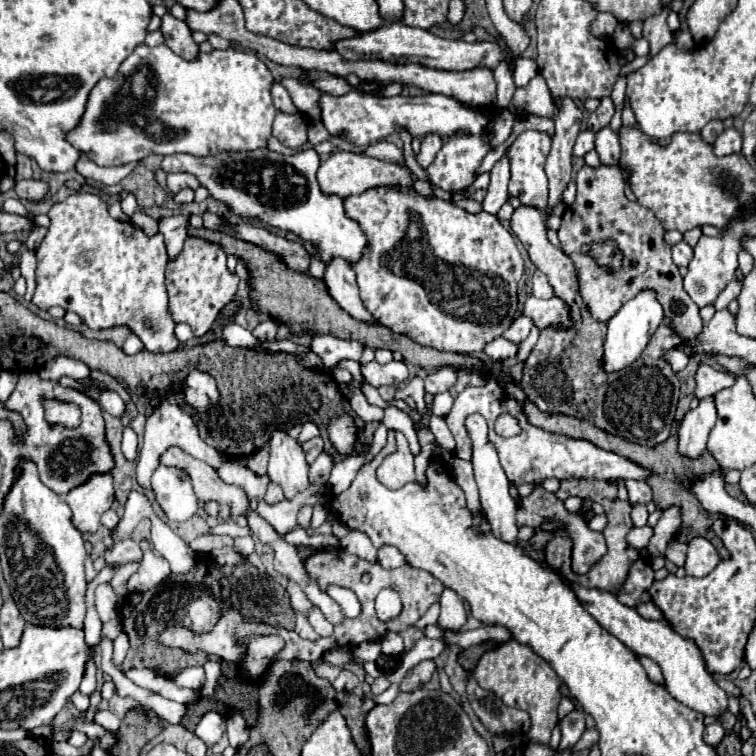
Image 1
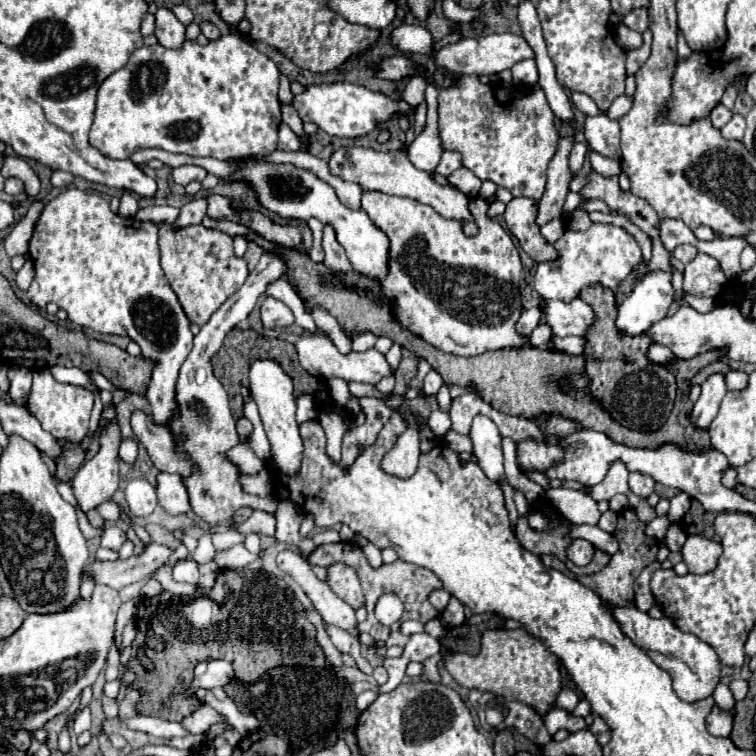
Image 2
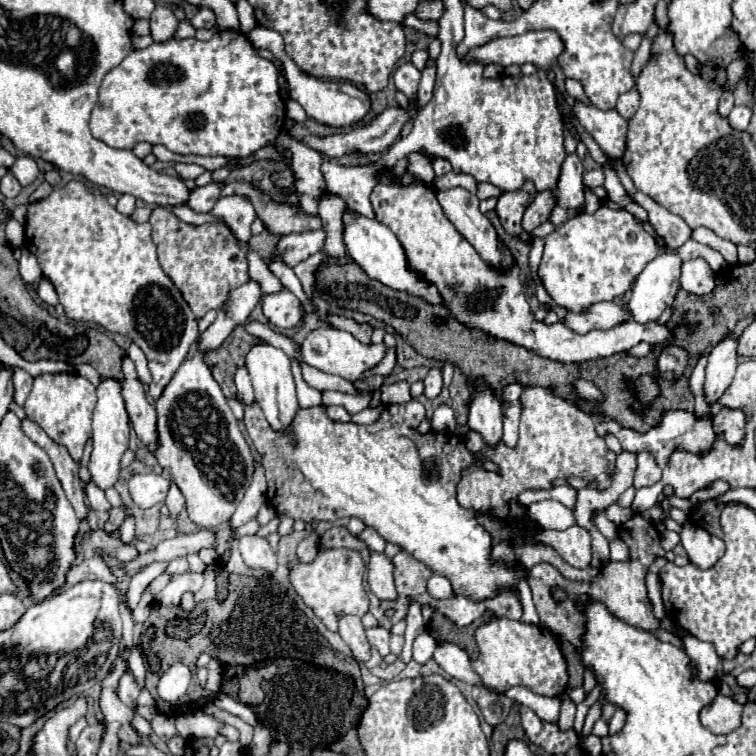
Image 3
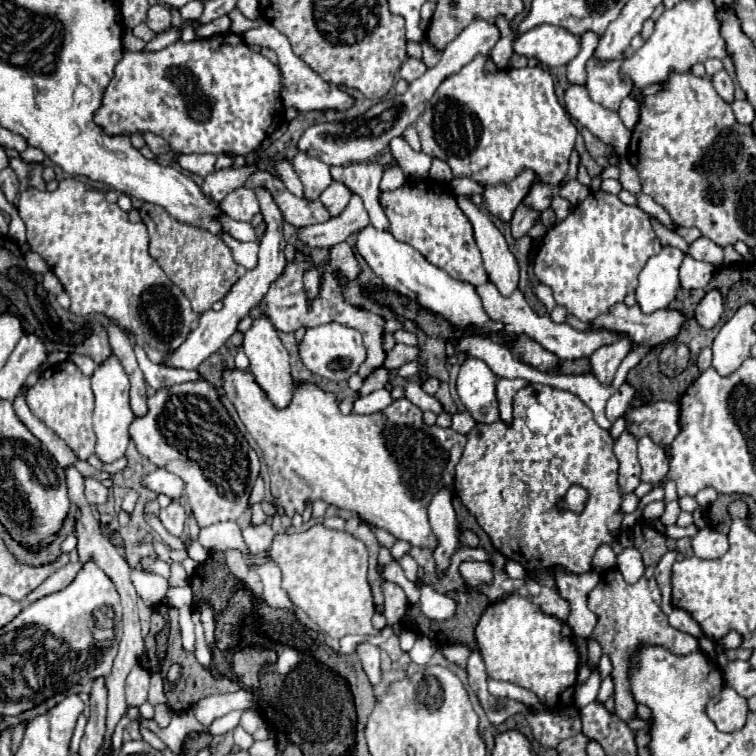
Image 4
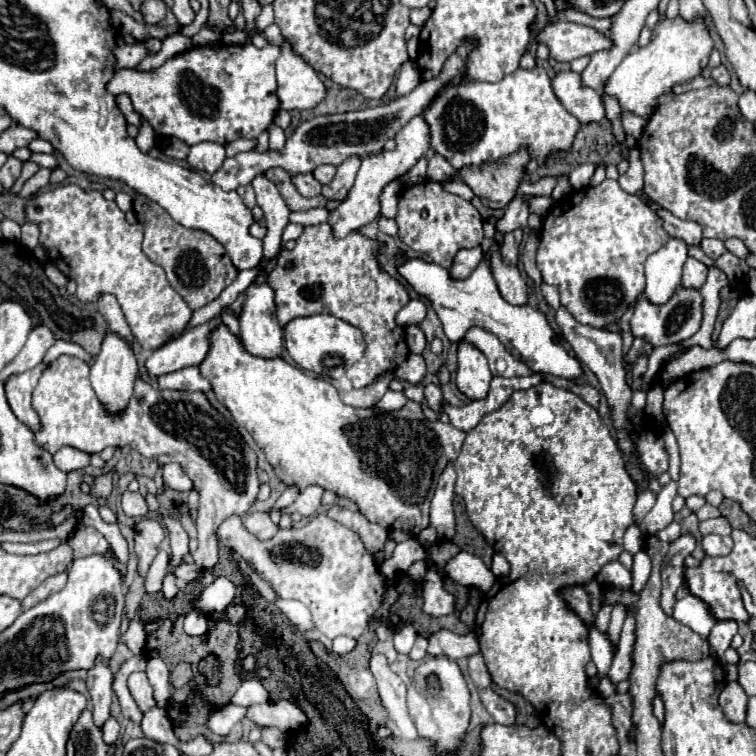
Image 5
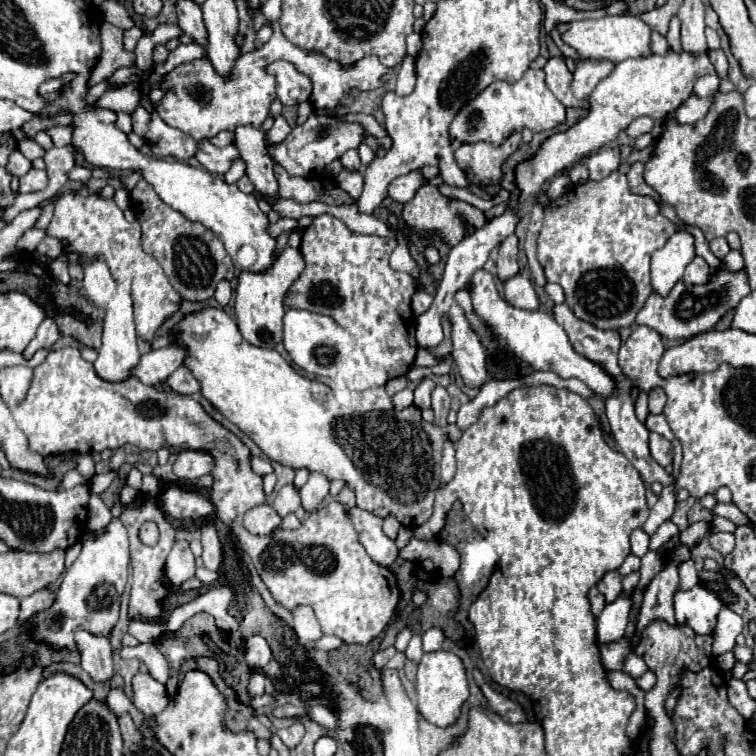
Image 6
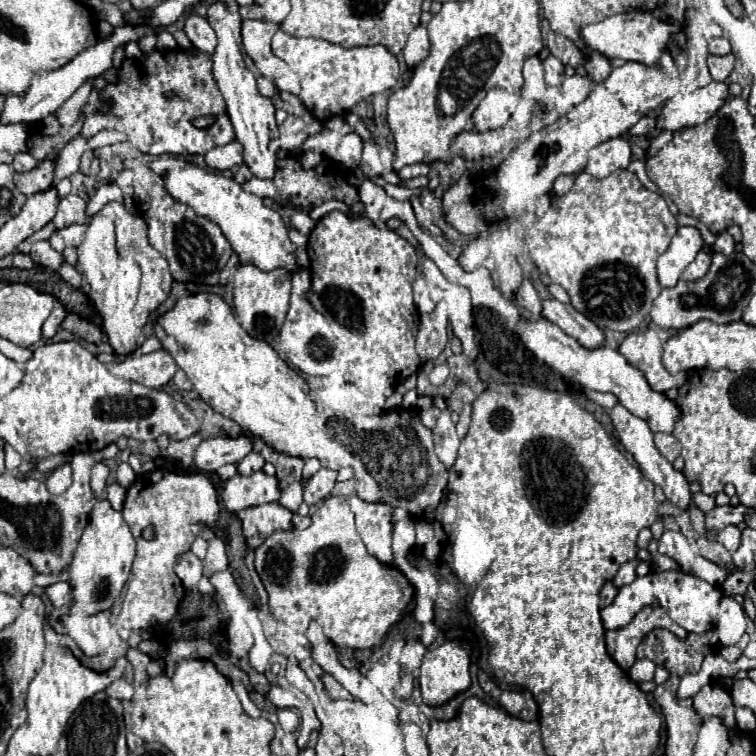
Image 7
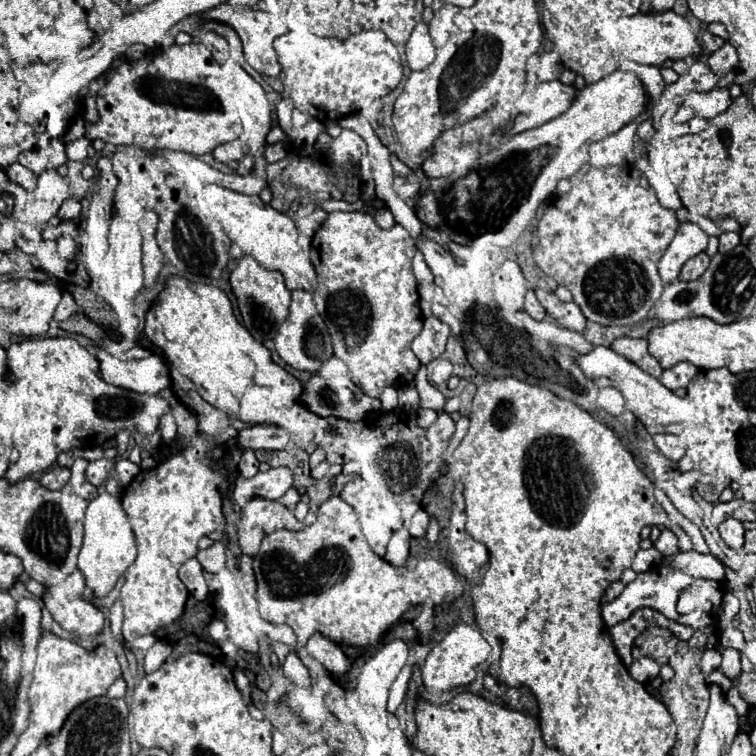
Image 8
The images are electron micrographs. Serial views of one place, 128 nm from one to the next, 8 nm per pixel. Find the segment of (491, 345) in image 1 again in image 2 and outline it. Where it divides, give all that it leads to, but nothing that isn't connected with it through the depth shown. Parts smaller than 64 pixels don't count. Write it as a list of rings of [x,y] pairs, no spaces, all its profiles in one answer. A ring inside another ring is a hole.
[[[542,324],[542,326],[538,326],[538,328],[528,336],[526,346],[528,346],[528,348],[540,348],[540,350],[542,350],[542,348],[548,344],[550,338],[552,338],[550,328],[548,328],[546,324]]]

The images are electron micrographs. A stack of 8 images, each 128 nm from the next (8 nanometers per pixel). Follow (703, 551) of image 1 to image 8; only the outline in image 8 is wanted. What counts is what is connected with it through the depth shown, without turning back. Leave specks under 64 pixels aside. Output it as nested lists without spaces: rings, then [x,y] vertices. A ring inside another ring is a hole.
[[[732,518],[724,520],[724,524],[718,526],[718,532],[722,534],[724,542],[726,542],[730,548],[734,548],[736,552],[742,550],[742,546],[744,546],[744,532],[746,532],[746,530],[744,530],[744,526],[740,524],[740,520],[732,520]]]

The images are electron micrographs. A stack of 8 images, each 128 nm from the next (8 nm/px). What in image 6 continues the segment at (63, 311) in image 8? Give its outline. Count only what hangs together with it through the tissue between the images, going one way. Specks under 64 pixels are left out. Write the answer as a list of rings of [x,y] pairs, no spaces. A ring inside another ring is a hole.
[[[46,318],[40,326],[38,326],[38,332],[36,336],[32,338],[32,342],[26,346],[26,350],[22,352],[22,356],[26,360],[30,360],[34,356],[36,350],[42,350],[42,348],[50,348],[56,340],[60,338],[60,332],[58,332],[58,326],[52,318]]]

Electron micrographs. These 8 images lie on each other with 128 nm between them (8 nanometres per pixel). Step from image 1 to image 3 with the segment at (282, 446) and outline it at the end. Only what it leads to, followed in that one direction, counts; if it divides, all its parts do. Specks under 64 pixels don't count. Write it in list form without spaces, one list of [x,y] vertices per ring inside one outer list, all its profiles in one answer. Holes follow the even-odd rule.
[[[258,344],[254,346],[248,356],[246,356],[246,368],[254,386],[254,394],[256,394],[256,402],[264,412],[264,418],[268,420],[268,424],[272,426],[272,430],[276,432],[286,432],[298,412],[298,400],[296,400],[296,388],[294,388],[294,378],[290,372],[290,358],[270,346],[270,344]]]

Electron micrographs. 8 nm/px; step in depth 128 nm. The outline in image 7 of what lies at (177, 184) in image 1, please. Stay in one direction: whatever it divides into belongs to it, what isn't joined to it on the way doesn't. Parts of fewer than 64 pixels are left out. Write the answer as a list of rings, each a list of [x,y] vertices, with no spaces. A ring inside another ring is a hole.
[[[232,142],[232,144],[226,144],[226,146],[216,146],[216,148],[212,148],[204,154],[204,160],[212,170],[220,170],[220,172],[230,170],[232,166],[240,166],[242,164],[240,142]]]

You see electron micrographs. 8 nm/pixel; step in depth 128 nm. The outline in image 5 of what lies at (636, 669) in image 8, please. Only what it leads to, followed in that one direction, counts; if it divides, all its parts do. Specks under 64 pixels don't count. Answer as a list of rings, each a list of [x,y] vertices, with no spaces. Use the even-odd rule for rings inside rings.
[[[644,550],[636,552],[634,556],[634,562],[632,562],[632,590],[634,592],[640,592],[640,588],[644,588],[648,576],[650,576],[650,560],[648,560],[648,554]],[[630,610],[624,620],[618,650],[616,650],[612,666],[608,670],[608,678],[612,684],[618,684],[628,678],[628,672],[632,668],[632,644],[634,644],[634,612]]]

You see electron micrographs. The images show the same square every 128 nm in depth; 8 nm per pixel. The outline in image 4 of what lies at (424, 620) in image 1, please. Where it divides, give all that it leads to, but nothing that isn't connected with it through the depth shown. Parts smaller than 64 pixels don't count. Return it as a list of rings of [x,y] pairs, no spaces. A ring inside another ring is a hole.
[[[442,488],[434,498],[428,508],[430,524],[434,534],[438,536],[438,548],[434,550],[434,560],[436,560],[436,570],[438,578],[444,576],[444,572],[450,566],[450,558],[456,550],[456,514],[452,508],[452,492],[450,488]]]

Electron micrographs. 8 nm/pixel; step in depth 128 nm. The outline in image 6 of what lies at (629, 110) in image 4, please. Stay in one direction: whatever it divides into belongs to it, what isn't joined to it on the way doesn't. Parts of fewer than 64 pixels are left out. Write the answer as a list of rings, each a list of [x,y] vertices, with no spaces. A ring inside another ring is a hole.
[[[642,116],[642,118],[636,118],[636,120],[634,120],[626,130],[628,130],[628,135],[630,137],[637,138],[642,134],[650,133],[652,126],[654,126],[654,120]]]

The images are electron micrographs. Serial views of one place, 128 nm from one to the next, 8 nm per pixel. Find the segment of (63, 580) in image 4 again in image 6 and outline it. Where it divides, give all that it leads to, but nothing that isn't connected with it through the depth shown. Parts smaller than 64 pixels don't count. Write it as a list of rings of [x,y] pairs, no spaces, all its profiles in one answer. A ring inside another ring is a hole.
[[[42,588],[42,590],[22,598],[20,600],[20,620],[28,620],[32,614],[50,608],[54,598],[56,598],[56,592],[50,588]]]

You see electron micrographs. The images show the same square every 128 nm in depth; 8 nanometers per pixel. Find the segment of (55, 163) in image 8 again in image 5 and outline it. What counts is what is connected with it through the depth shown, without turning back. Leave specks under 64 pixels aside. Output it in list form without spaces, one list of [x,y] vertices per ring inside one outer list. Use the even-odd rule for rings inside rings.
[[[40,168],[40,170],[38,170],[38,172],[24,184],[20,196],[22,196],[22,198],[30,198],[32,194],[44,190],[44,188],[48,186],[48,182],[50,182],[50,174],[52,174],[52,170],[48,170],[48,168]]]

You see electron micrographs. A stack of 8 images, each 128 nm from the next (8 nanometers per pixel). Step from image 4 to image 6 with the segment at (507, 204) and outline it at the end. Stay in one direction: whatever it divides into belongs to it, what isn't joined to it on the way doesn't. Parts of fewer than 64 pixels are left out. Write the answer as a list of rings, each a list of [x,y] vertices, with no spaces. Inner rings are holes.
[[[514,132],[500,148],[492,144],[462,144],[454,156],[462,172],[472,184],[482,186],[500,186],[502,180],[502,164],[510,154],[518,150],[522,142],[522,134]]]

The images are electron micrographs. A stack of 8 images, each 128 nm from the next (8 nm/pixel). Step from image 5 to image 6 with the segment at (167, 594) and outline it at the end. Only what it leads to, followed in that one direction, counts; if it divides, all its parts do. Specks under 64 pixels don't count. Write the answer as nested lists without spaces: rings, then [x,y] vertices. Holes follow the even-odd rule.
[[[178,540],[172,546],[164,566],[168,582],[172,586],[180,586],[184,580],[194,576],[194,568],[196,568],[196,562],[194,562],[194,554],[190,552],[190,542]]]

